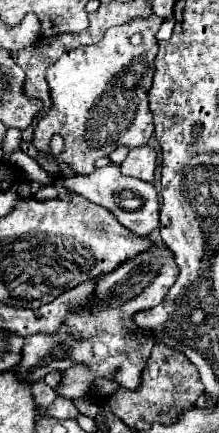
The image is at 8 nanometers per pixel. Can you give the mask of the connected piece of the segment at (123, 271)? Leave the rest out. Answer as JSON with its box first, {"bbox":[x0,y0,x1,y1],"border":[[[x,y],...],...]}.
{"bbox":[16,242,178,388],"border":[[[162,242],[114,270],[114,274],[104,274],[96,282],[94,298],[86,308],[68,312],[56,334],[34,334],[26,338],[22,360],[16,366],[18,378],[34,384],[54,370],[64,372],[74,364],[84,364],[98,378],[114,380],[122,388],[138,388],[142,366],[146,366],[154,346],[154,334],[138,328],[132,318],[140,310],[158,306],[176,282],[176,276],[178,266],[174,256]]]}

